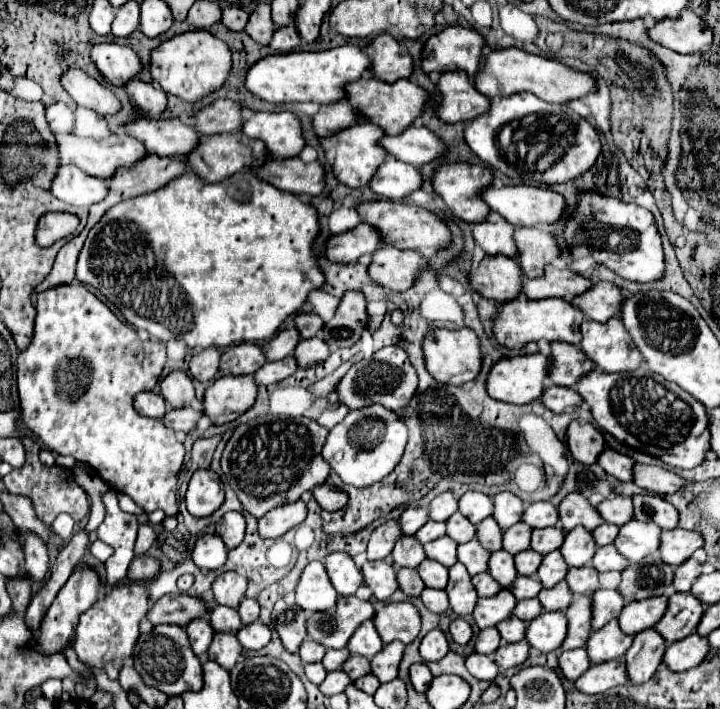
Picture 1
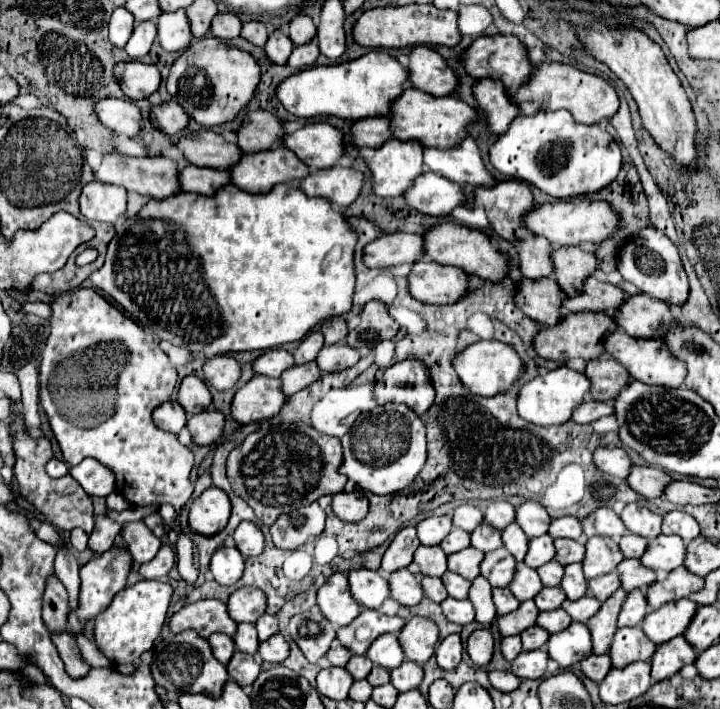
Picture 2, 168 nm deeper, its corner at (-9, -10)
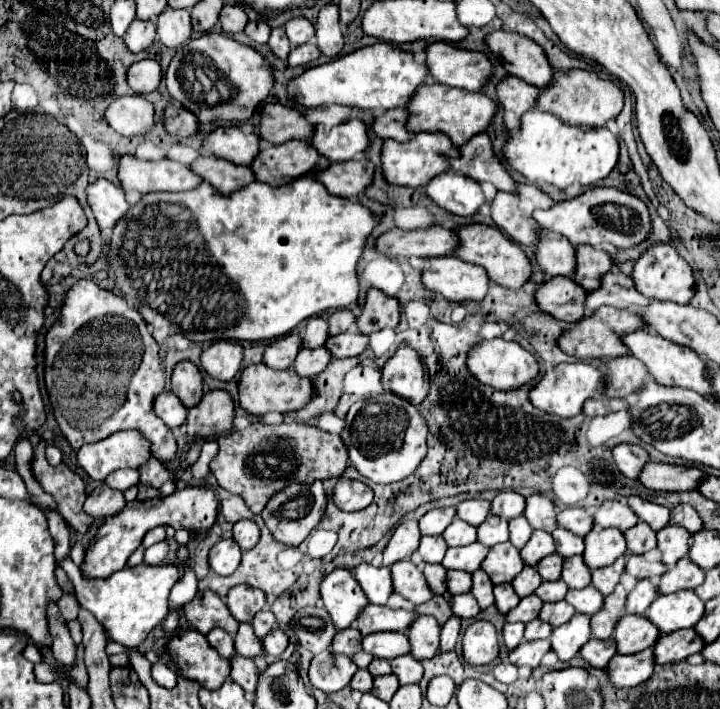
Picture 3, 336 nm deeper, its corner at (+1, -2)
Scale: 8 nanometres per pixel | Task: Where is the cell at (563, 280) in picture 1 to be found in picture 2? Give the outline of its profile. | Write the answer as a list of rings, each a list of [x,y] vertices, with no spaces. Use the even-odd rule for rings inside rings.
[[[596,277],[586,279],[584,291],[578,297],[570,297],[564,301],[562,311],[564,313],[582,313],[582,311],[600,311],[614,315],[618,307],[626,301],[626,293],[610,283],[598,281]]]

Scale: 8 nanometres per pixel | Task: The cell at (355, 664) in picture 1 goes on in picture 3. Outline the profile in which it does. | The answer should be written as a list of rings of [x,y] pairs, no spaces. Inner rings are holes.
[[[372,659],[372,663],[368,665],[368,671],[370,671],[372,677],[386,675],[386,673],[390,673],[390,663],[384,661],[384,659]]]

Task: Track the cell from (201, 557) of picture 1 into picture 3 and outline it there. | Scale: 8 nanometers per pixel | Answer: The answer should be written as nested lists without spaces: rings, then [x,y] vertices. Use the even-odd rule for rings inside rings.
[[[234,539],[218,541],[208,555],[210,569],[218,575],[232,575],[240,565],[240,547]]]

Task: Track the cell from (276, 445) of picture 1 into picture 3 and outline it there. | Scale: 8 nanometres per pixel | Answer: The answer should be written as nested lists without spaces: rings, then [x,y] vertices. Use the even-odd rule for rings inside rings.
[[[256,421],[242,431],[220,435],[216,441],[218,453],[210,461],[210,471],[216,475],[222,489],[240,495],[256,515],[262,513],[272,495],[292,483],[310,485],[316,479],[340,477],[348,465],[348,453],[338,435],[294,421],[284,421],[280,425]]]

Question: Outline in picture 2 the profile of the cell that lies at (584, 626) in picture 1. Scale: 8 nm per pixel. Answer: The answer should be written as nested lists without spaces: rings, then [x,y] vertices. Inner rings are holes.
[[[620,587],[610,599],[606,599],[602,603],[602,609],[586,623],[590,633],[592,633],[592,641],[594,641],[594,653],[608,653],[610,651],[610,643],[612,637],[616,633],[616,619],[618,619],[618,611],[622,609],[622,599],[626,599],[626,591]]]

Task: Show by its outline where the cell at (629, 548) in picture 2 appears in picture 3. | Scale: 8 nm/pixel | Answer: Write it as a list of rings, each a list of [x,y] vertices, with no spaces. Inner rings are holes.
[[[638,523],[632,529],[626,529],[624,537],[626,537],[628,551],[636,555],[642,555],[656,547],[656,533],[646,523]]]

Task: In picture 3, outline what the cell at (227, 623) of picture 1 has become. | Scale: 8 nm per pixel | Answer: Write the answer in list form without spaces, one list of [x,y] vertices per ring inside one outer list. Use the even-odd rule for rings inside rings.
[[[240,623],[238,631],[234,635],[234,645],[236,645],[236,653],[244,655],[244,657],[256,657],[264,651],[262,643],[260,643],[260,639],[256,639],[250,623]]]

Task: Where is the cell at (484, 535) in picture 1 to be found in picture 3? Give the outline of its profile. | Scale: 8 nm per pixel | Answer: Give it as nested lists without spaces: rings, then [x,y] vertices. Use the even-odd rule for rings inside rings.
[[[522,515],[510,519],[508,529],[510,529],[510,543],[516,549],[522,549],[526,545],[526,541],[530,539],[530,535],[532,535],[532,527],[528,527],[528,521]]]

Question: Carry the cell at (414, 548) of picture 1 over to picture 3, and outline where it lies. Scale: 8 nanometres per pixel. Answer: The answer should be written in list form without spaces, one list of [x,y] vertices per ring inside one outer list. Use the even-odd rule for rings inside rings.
[[[440,535],[436,537],[422,537],[420,539],[420,545],[418,545],[418,553],[422,555],[422,559],[426,563],[440,563],[444,559],[444,553],[446,553],[446,543]]]

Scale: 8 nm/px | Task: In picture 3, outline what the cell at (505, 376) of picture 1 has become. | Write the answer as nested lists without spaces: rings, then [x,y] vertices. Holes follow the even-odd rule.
[[[576,361],[576,363],[560,363],[550,371],[546,371],[530,389],[528,399],[540,411],[546,411],[558,417],[574,417],[580,413],[582,403],[594,397],[598,391],[602,391],[602,373],[588,363]]]

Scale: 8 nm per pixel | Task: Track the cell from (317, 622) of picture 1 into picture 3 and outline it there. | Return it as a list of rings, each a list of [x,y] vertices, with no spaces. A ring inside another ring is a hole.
[[[368,603],[358,615],[358,619],[354,621],[354,627],[362,635],[368,635],[374,631],[406,631],[414,617],[416,617],[414,611],[378,607],[378,605]]]

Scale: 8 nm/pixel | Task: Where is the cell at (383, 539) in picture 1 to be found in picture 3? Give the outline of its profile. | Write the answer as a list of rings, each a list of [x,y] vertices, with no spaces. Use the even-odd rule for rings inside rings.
[[[406,519],[404,523],[400,523],[394,529],[394,533],[392,533],[392,537],[390,537],[390,541],[388,541],[386,549],[384,549],[382,565],[392,565],[396,561],[408,559],[416,551],[418,543],[420,543],[420,537],[422,535],[420,535],[420,531],[416,527],[416,521]]]

